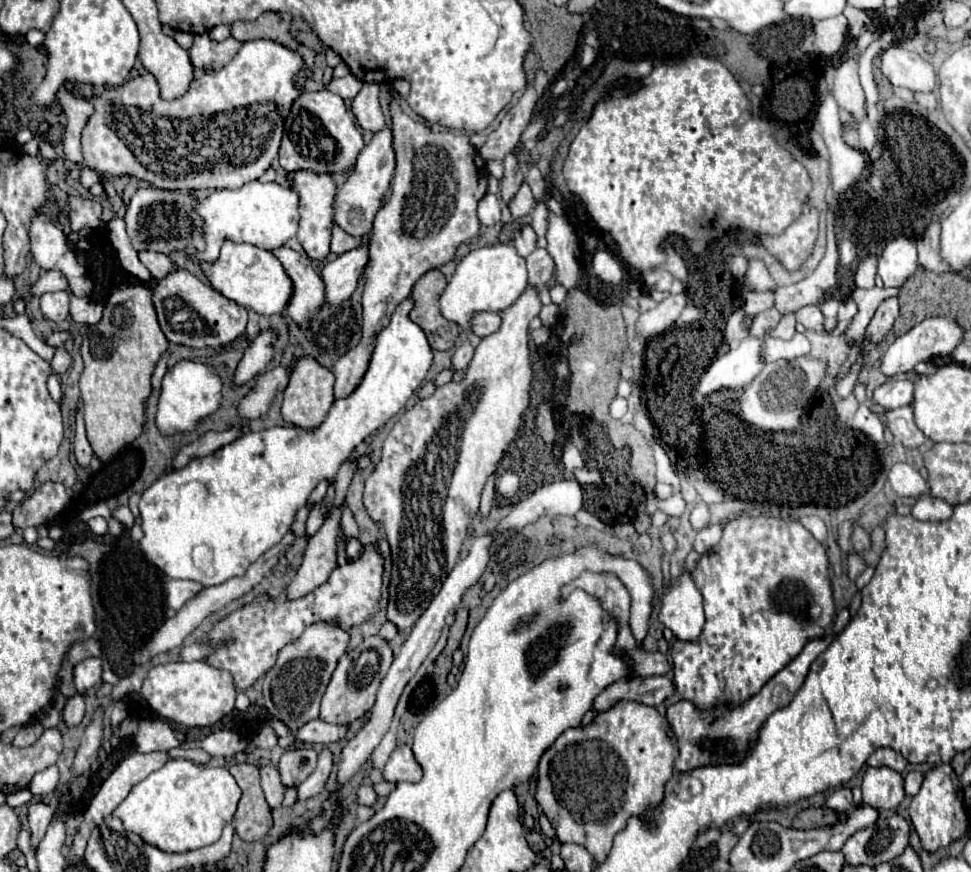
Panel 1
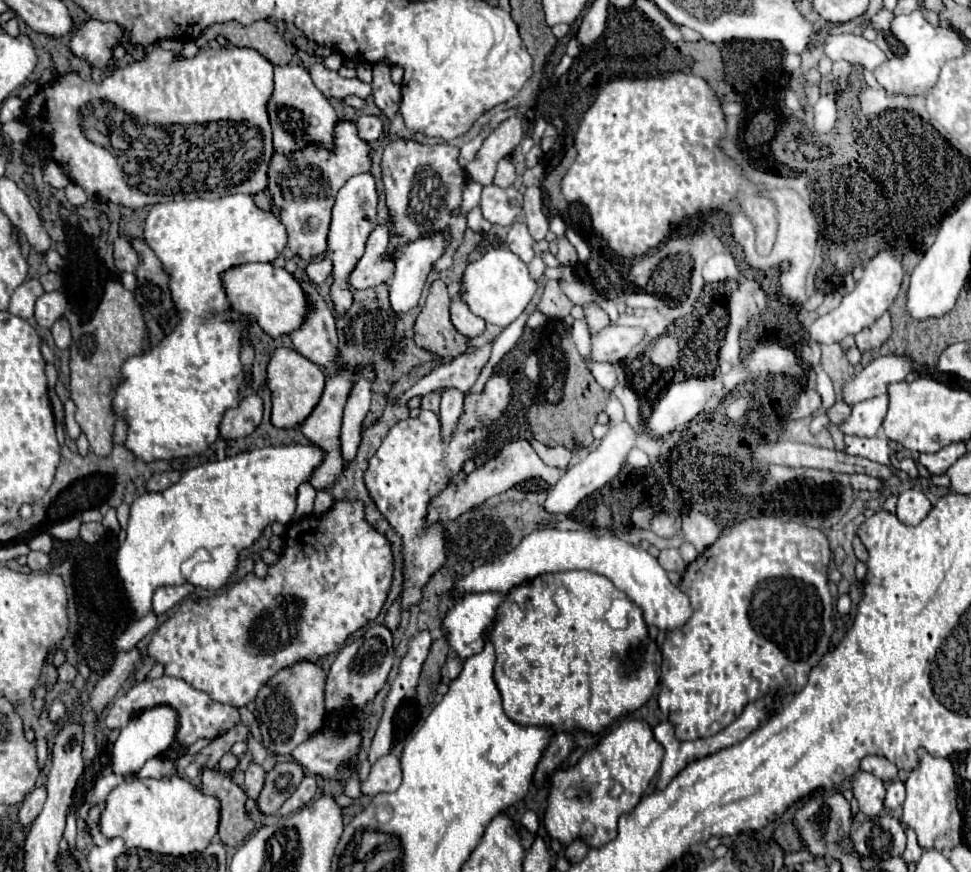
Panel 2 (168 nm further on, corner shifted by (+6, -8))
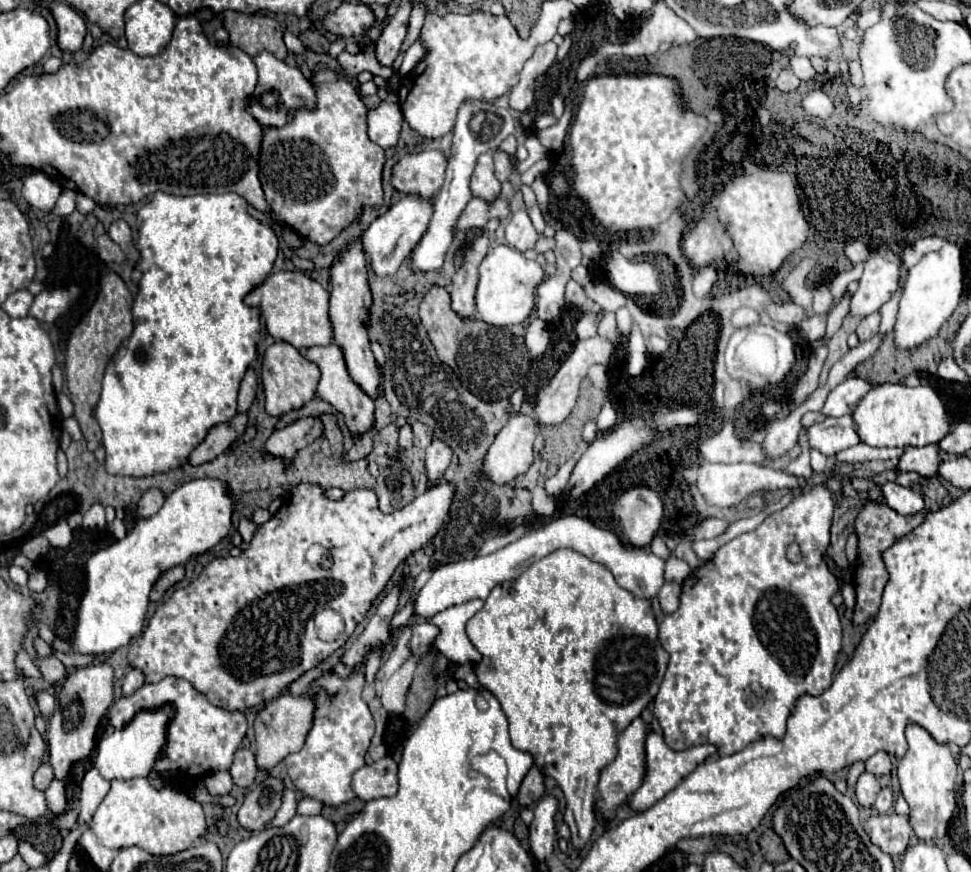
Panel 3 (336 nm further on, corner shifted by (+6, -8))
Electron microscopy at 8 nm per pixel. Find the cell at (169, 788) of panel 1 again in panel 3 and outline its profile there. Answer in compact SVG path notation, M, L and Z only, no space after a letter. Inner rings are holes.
M148 778L114 780L110 792L92 816L92 832L106 848L138 846L144 852L166 856L190 848L206 832L206 818L200 802L174 786L154 788Z

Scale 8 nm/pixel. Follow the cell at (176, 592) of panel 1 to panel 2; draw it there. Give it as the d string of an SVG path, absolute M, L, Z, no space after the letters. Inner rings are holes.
M184 582L184 584L178 584L178 586L164 586L164 588L158 588L154 592L154 598L152 598L152 604L154 604L154 612L158 616L166 614L170 608L174 608L176 604L180 604L186 596L190 596L194 592L194 586L190 582Z

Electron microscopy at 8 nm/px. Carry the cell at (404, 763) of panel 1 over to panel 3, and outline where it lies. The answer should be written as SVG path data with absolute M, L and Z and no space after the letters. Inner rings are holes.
M386 756L370 766L360 768L352 776L352 790L364 802L382 796L394 796L398 792L396 772L398 772L396 762L390 756Z

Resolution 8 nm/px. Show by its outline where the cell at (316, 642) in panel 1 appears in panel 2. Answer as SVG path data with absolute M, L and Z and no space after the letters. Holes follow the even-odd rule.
M298 662L280 670L260 688L256 696L256 718L262 732L264 746L274 754L290 754L310 732L316 732L324 724L324 680L326 672L314 662Z

